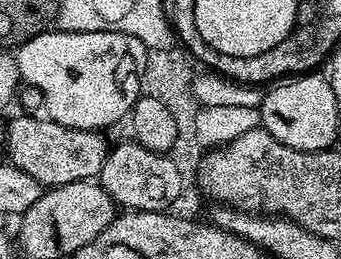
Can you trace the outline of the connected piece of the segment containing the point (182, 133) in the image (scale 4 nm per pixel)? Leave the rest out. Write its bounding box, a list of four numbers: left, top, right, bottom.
[141,47,205,178]

